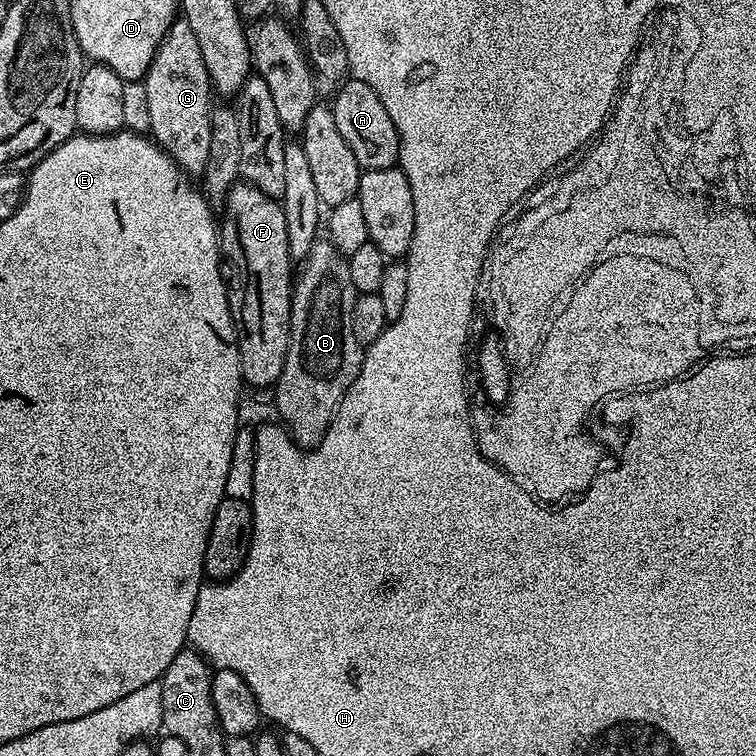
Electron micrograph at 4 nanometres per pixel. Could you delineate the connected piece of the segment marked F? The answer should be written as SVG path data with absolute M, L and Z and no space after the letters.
M237 182L228 189L228 198L222 205L228 225L223 225L222 240L234 251L240 252L236 260L236 288L234 284L235 304L232 310L236 339L240 346L240 375L243 383L253 390L268 390L275 385L282 374L282 366L286 362L288 335L290 334L290 318L292 317L292 293L294 291L294 261L290 254L290 246L286 242L286 214L284 205L275 196L267 196L247 182Z

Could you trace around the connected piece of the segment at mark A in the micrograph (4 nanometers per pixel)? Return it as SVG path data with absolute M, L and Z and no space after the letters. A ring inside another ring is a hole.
M348 78L337 88L340 89L336 97L330 100L334 122L338 122L338 130L342 138L346 138L346 146L350 146L354 158L358 158L361 169L393 167L400 159L400 135L394 122L390 122L390 114L386 114L386 106L382 106L382 98L378 98L378 94L374 94L374 90L361 80Z

